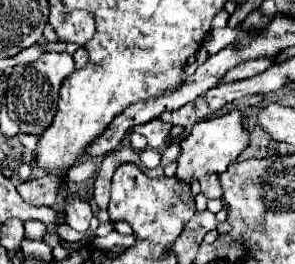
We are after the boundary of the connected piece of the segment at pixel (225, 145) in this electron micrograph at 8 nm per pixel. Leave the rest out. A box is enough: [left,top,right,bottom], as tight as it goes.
[177,110,249,184]

